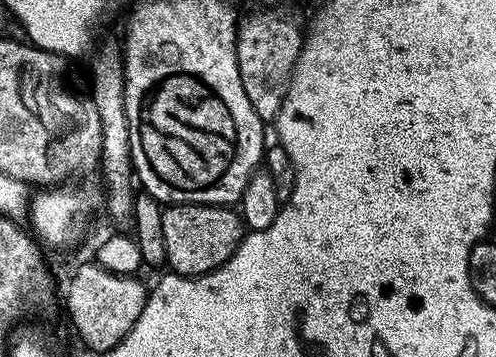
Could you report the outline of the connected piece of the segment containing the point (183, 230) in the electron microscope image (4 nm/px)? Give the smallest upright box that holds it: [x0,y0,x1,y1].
[163,203,243,277]

